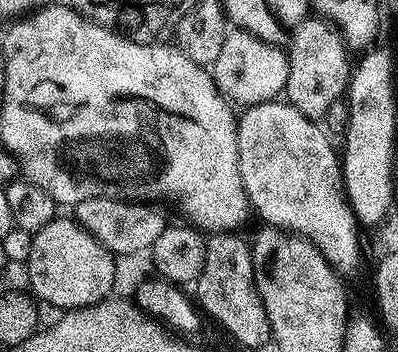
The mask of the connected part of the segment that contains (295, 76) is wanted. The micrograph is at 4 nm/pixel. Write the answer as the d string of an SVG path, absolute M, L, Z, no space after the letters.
M309 17L292 31L286 44L288 76L282 92L286 102L308 119L320 121L327 116L330 105L341 102L350 78L350 57L337 30L324 19Z

